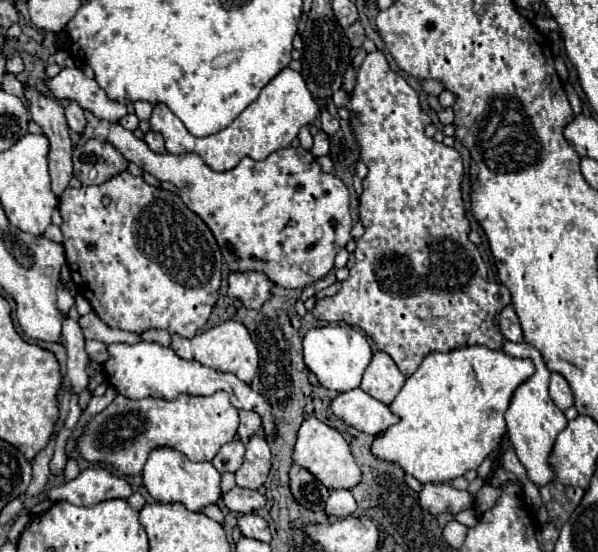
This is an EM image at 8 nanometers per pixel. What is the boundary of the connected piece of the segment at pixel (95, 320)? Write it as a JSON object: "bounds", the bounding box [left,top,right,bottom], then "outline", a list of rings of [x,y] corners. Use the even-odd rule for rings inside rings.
{"bounds":[79,312,141,346],"outline":[[[89,312],[89,314],[81,316],[79,324],[81,324],[81,330],[83,330],[87,340],[99,340],[99,342],[105,342],[107,346],[111,346],[111,344],[137,344],[137,342],[141,342],[139,334],[121,332],[121,330],[105,326],[95,312]]]}

